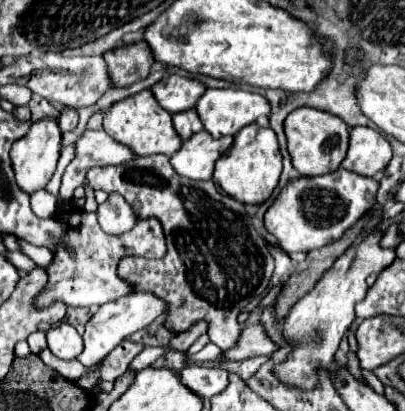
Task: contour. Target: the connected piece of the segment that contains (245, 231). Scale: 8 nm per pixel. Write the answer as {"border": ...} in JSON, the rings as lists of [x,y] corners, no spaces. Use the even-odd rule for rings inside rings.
{"border":[[[162,154],[128,160],[128,164],[90,168],[86,172],[86,182],[92,190],[104,190],[108,194],[110,192],[122,194],[124,200],[134,208],[134,214],[138,218],[154,216],[162,224],[166,246],[168,246],[164,260],[142,260],[136,256],[128,256],[120,260],[118,276],[128,280],[134,292],[152,292],[168,304],[168,312],[162,324],[170,332],[174,334],[186,332],[194,322],[204,320],[208,322],[210,340],[222,350],[226,350],[228,346],[232,348],[240,334],[236,316],[252,298],[256,298],[268,288],[270,276],[274,272],[274,258],[270,250],[266,248],[266,242],[260,238],[260,234],[252,226],[252,220],[244,204],[240,204],[238,200],[232,200],[226,194],[220,194],[220,190],[214,186],[212,180],[196,182],[196,180],[178,176],[174,168],[170,166],[170,158]]]}

